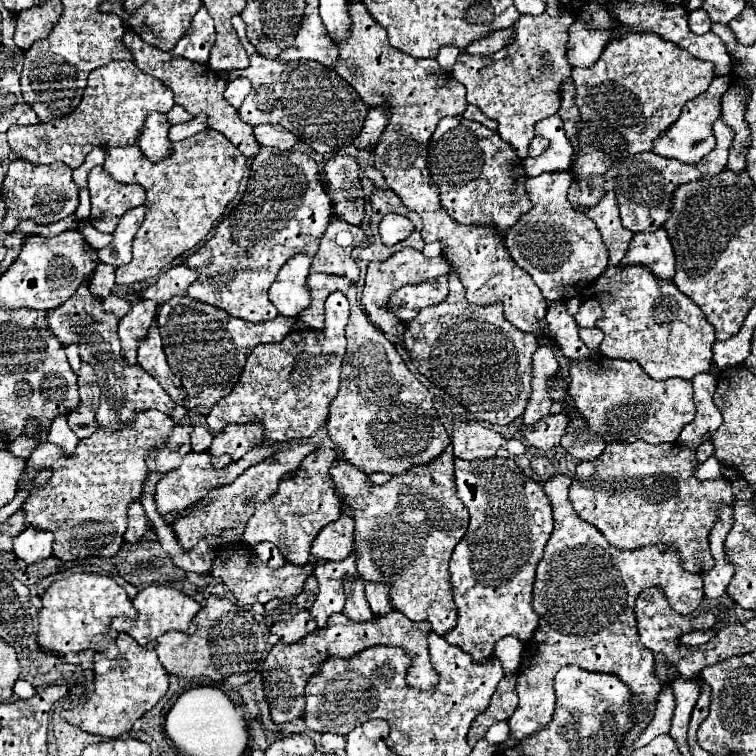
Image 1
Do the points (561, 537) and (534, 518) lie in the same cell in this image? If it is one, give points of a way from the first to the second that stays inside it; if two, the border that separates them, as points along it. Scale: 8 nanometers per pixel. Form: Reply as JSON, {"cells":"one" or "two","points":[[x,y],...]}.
{"cells":"two","points":[[535,612],[532,606],[533,585],[538,564],[543,558],[547,541],[552,535],[554,523],[552,505],[544,492],[543,485]]}

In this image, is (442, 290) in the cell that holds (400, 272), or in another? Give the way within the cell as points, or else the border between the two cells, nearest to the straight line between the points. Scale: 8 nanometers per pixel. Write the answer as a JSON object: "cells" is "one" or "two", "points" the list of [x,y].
{"cells":"two","points":[[388,310],[387,303],[390,296],[402,286],[406,284],[420,284],[420,282],[425,282],[426,280],[433,280],[434,278],[447,275]]}

